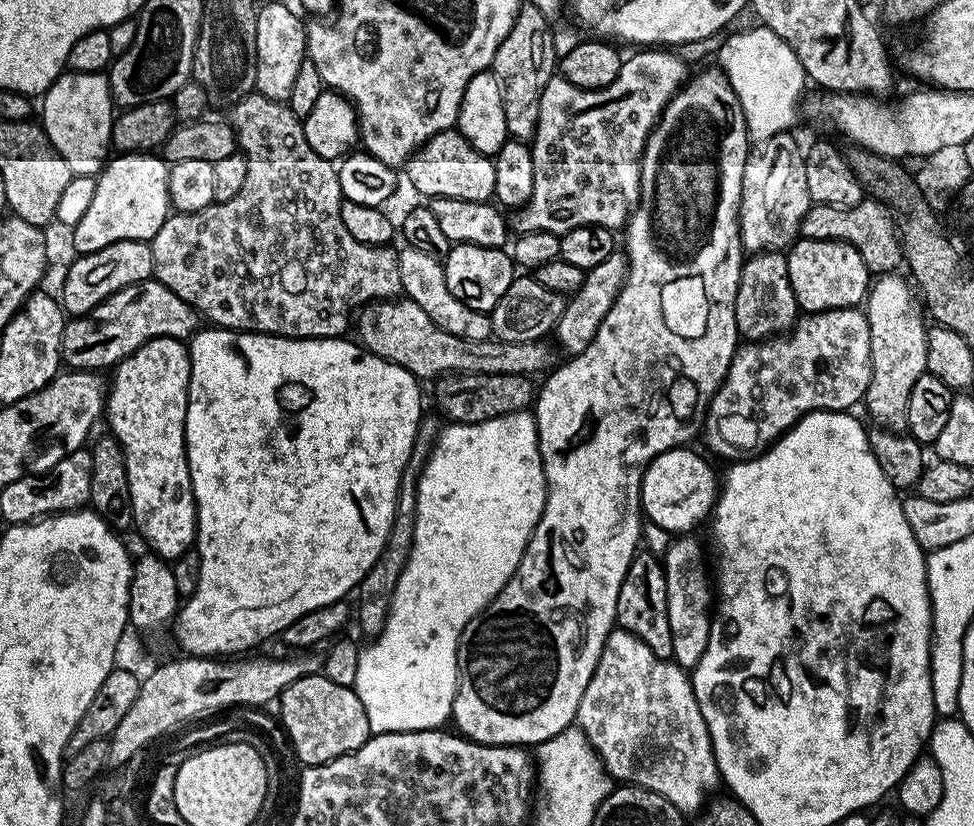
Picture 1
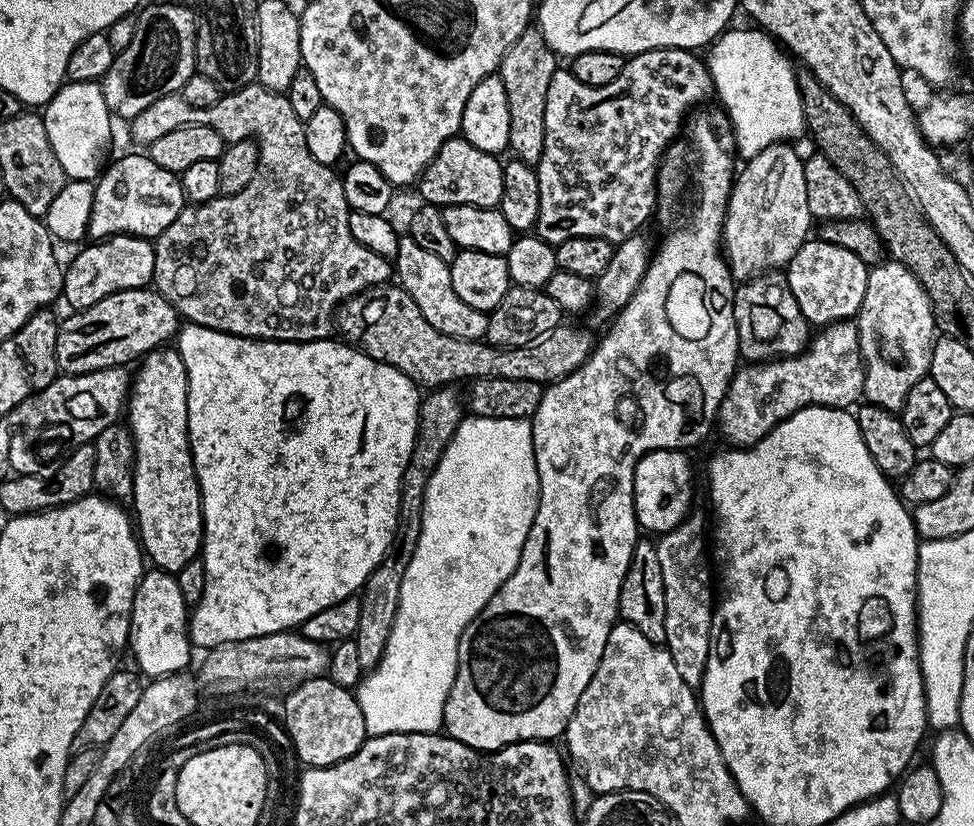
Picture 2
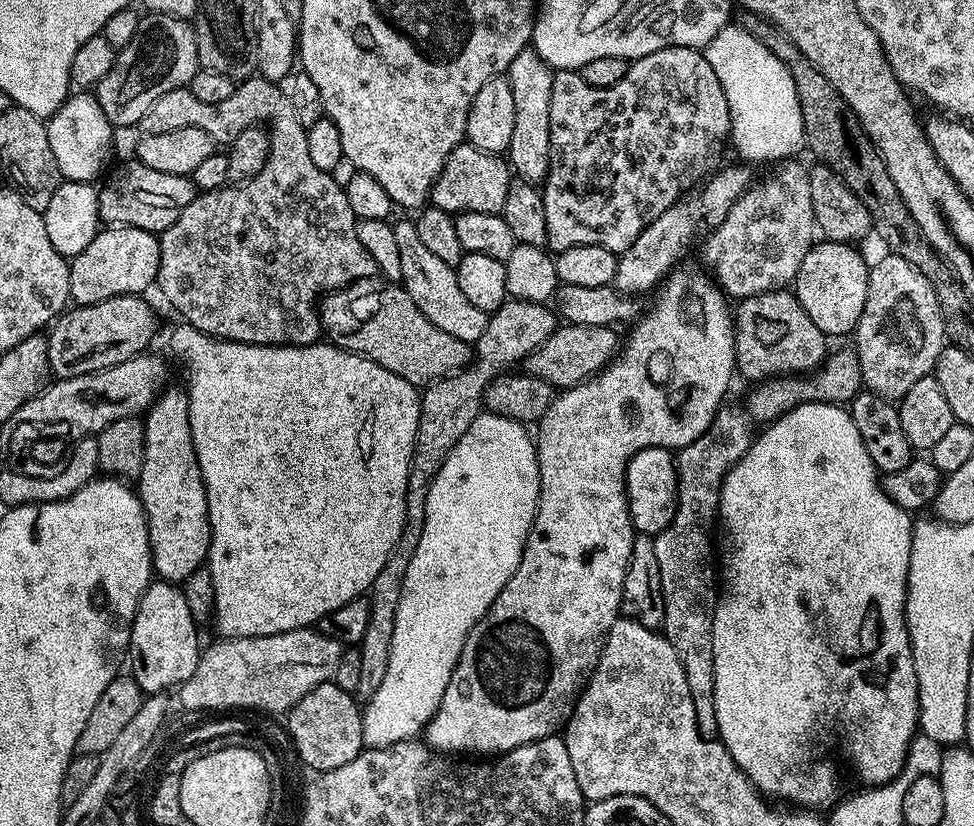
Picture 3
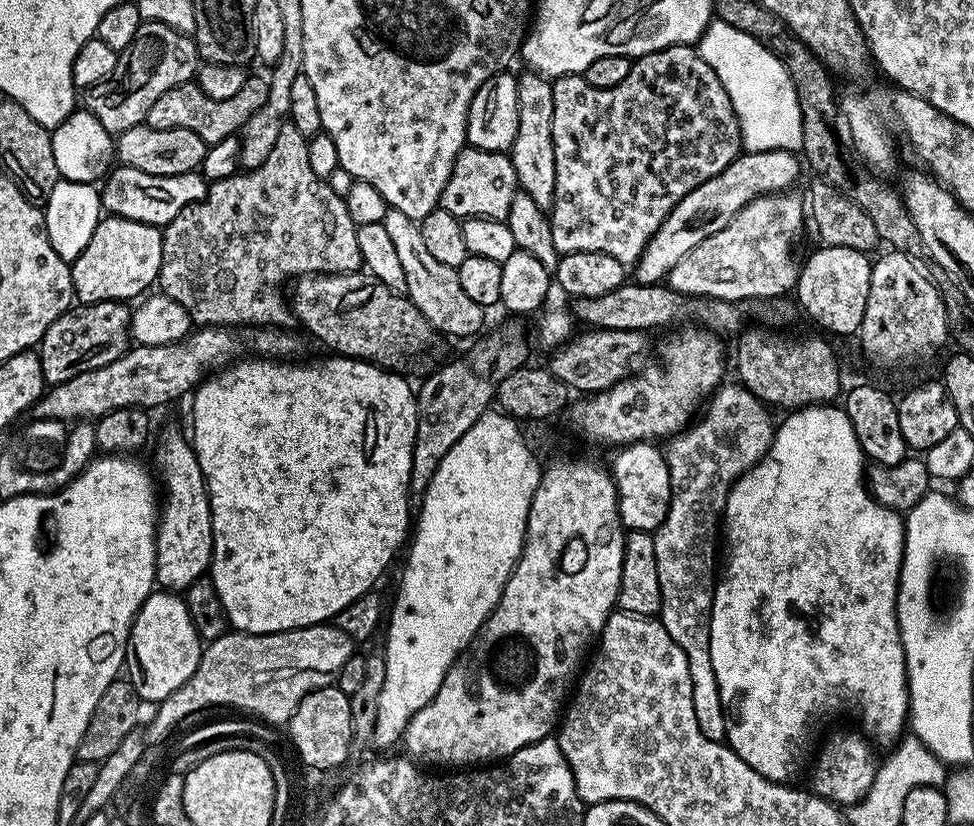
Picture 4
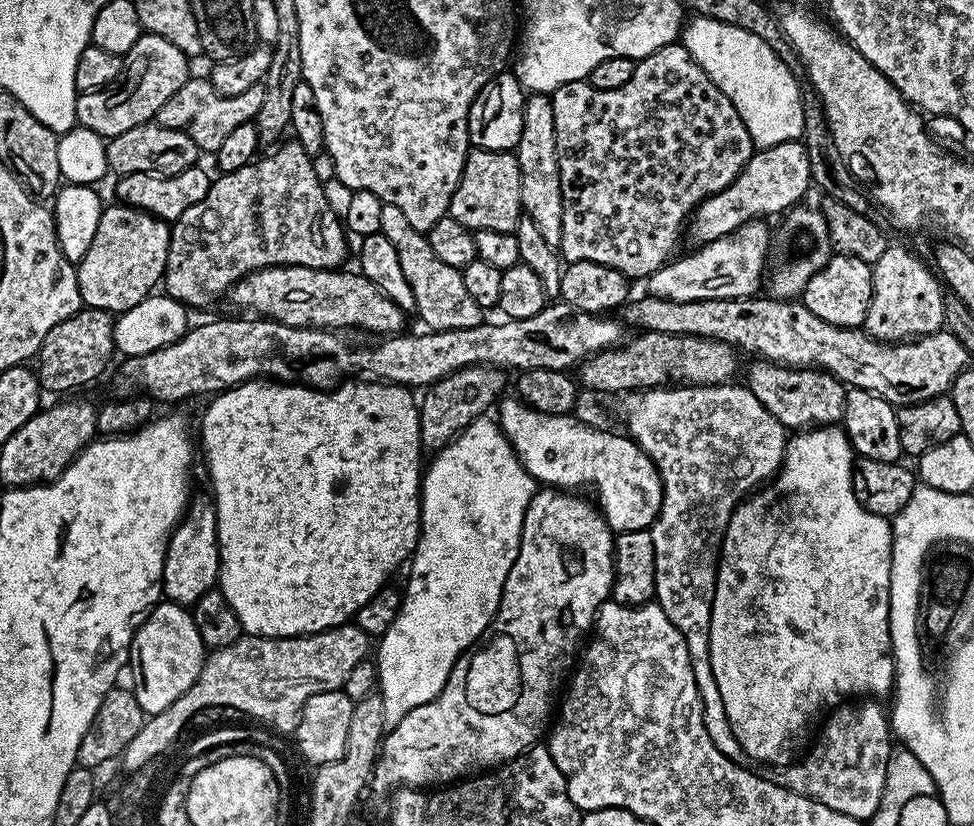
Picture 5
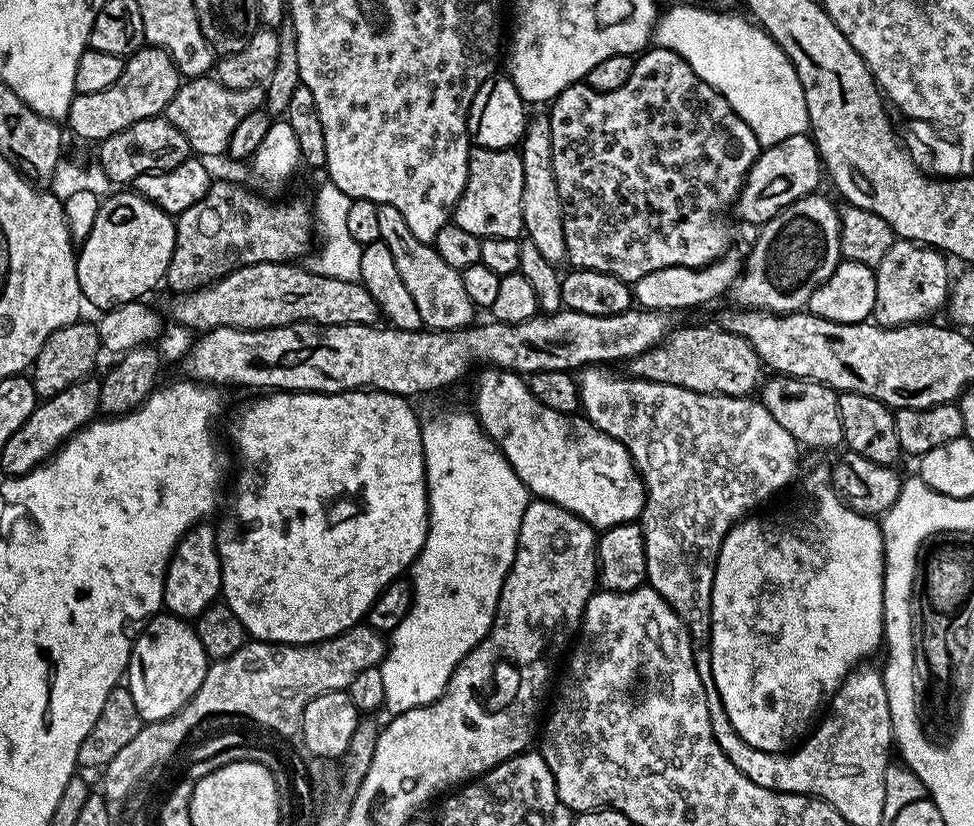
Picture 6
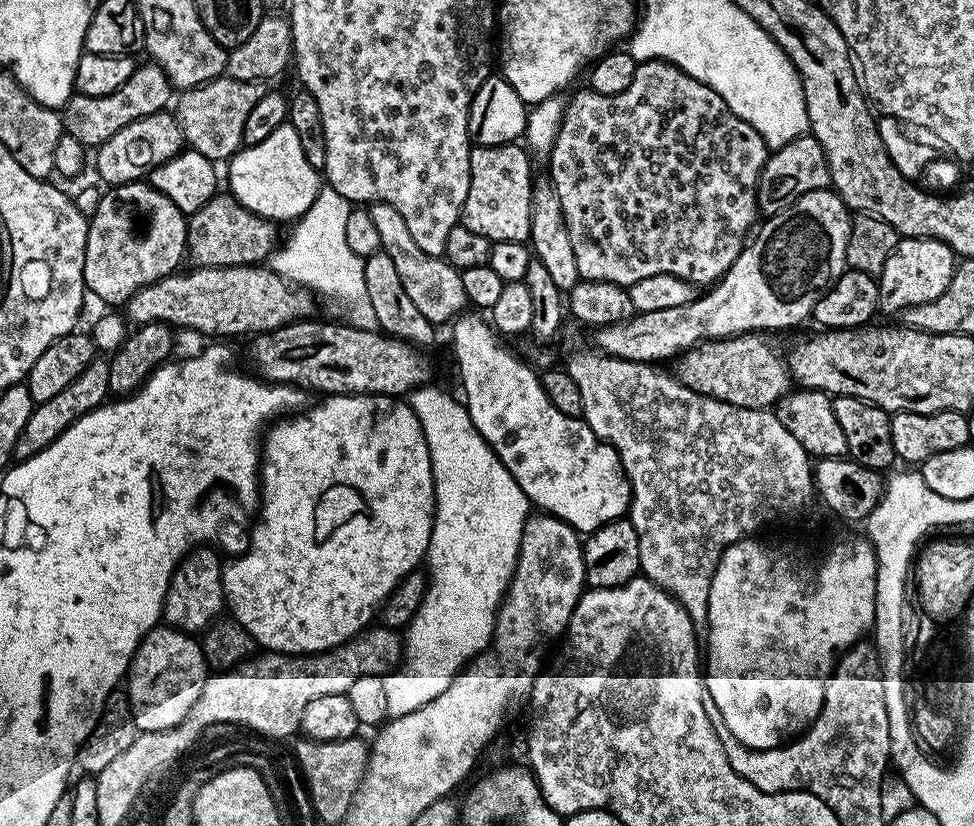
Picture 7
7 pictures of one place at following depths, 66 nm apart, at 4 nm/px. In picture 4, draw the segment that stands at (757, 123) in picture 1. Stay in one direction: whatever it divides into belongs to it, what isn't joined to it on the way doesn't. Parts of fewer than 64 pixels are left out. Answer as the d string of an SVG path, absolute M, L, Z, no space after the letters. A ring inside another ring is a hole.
M713 19L703 36L698 41L700 57L718 74L718 82L730 94L730 102L734 106L734 114L740 123L740 143L744 152L765 152L766 150L786 150L799 153L802 149L802 114L798 94L794 90L794 82L790 82L790 74L784 61L779 56L770 54L766 46L762 46L750 34L742 30L734 30L734 26L726 26L726 22Z

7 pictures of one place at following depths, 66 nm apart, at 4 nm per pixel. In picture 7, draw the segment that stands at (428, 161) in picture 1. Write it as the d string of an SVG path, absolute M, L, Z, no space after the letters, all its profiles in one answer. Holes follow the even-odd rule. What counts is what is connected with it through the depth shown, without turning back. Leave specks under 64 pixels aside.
M519 143L510 144L489 144L487 146L476 146L468 153L470 158L470 190L466 194L466 202L464 209L460 211L460 223L466 226L466 230L475 230L478 234L482 234L482 238L490 241L505 240L506 242L525 243L530 237L530 210L532 209L532 185L534 183L534 171L532 172L532 164L528 161L529 153L523 147L520 149Z

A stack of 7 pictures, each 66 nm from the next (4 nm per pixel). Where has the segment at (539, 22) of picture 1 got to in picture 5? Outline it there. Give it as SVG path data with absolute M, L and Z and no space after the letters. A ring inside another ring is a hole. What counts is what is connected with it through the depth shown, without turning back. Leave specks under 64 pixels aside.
M532 94L524 101L522 134L514 155L520 167L520 206L526 215L538 226L538 231L550 246L559 249L562 238L562 182L558 170L556 135L554 134L554 106L548 94Z

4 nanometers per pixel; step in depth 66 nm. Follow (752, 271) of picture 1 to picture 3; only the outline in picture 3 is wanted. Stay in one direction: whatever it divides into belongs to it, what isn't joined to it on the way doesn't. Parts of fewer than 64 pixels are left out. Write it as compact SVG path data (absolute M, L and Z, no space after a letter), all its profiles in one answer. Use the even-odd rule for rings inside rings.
M795 291L760 292L756 296L743 297L737 304L740 305L734 308L736 372L751 382L811 373L829 355L829 337L810 322Z

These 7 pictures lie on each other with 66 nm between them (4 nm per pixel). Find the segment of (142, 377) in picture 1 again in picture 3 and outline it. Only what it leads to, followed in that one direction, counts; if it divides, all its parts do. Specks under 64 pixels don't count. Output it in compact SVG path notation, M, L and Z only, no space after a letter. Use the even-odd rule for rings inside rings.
M172 387L161 391L143 417L146 454L138 481L138 495L148 520L153 573L161 580L183 582L194 574L194 570L205 567L212 531L204 479L190 434L188 394L183 387Z

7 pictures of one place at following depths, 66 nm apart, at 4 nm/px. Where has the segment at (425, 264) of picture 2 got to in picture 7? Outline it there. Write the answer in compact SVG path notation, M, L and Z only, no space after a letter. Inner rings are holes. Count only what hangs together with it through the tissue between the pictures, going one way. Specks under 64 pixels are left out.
M372 204L370 211L374 218L374 226L378 230L381 249L386 254L390 254L390 258L394 258L398 278L402 278L402 287L405 288L407 296L414 301L414 306L418 306L419 312L437 326L455 321L456 317L469 307L466 289L462 286L461 272L447 260L439 256L431 256L426 254L426 250L421 250L418 242L414 242L413 236L410 235L402 214L398 214L394 206Z

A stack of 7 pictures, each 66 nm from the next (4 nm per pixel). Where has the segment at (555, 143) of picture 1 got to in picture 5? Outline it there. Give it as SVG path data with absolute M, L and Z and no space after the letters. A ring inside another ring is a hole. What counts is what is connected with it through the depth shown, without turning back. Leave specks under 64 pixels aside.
M683 43L668 44L650 54L644 60L636 61L634 74L630 74L630 82L626 86L614 90L598 90L592 87L587 80L566 82L566 86L558 86L551 92L554 106L554 134L556 135L556 153L558 154L558 170L562 182L562 238L558 249L559 255L567 263L574 262L602 262L623 276L647 278L673 259L676 243L682 240L682 225L686 218L691 217L697 204L707 196L715 196L717 192L726 190L726 186L738 178L744 169L744 163L751 158L754 145L738 110L734 110L734 102L718 90L718 86L698 66L691 54L684 49Z

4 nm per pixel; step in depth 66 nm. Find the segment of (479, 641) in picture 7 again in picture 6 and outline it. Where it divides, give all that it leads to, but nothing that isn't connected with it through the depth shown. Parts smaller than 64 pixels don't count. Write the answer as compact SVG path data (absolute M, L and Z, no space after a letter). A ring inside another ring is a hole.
M471 411L444 412L423 421L424 473L428 479L428 533L420 557L410 569L414 602L410 614L390 633L384 662L379 665L386 686L384 708L395 714L434 702L446 690L456 667L492 628L502 586L516 557L522 514L530 493L510 462L489 438Z

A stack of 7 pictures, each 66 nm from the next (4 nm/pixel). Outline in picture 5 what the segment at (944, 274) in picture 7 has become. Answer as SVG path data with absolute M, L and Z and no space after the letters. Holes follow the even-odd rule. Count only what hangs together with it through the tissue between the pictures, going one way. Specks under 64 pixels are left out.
M890 246L884 251L882 258L878 258L878 262L872 265L872 301L868 304L868 313L863 322L868 335L881 342L903 342L929 336L930 333L941 331L944 328L946 292L941 281L934 275L933 269L929 265L928 268L914 253L907 252L904 248Z

